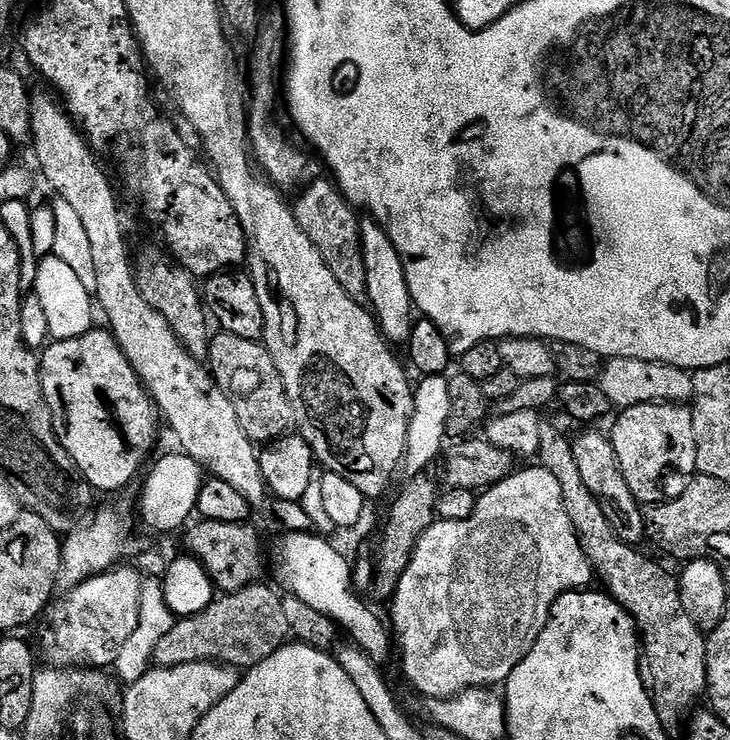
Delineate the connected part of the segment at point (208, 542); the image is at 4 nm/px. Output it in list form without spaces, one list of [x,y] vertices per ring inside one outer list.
[[[201,519],[199,523],[188,532],[187,551],[204,562],[208,572],[225,593],[236,592],[239,588],[265,579],[264,540],[252,522],[235,524],[222,520]]]

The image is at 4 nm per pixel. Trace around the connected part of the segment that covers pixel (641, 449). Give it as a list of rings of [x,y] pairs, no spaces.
[[[653,402],[650,404],[633,404],[631,406],[625,407],[624,412],[620,417],[617,415],[616,420],[616,429],[610,432],[613,442],[616,444],[616,448],[621,455],[621,458],[633,477],[637,481],[645,480],[648,484],[664,484],[664,496],[671,498],[674,496],[680,496],[683,494],[686,485],[689,483],[690,478],[697,475],[698,469],[696,469],[696,463],[700,460],[700,440],[696,437],[696,416],[694,413],[688,409],[689,405],[684,402]]]

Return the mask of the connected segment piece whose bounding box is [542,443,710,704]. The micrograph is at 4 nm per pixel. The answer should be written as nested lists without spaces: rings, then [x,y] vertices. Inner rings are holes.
[[[560,444],[543,445],[544,460],[543,467],[551,468],[565,487],[565,495],[568,501],[568,513],[574,522],[576,531],[580,533],[581,541],[589,559],[592,560],[598,576],[608,583],[607,589],[618,597],[644,624],[648,627],[646,632],[646,668],[652,671],[654,679],[660,683],[660,688],[664,692],[669,692],[672,696],[677,696],[684,704],[692,704],[700,695],[709,691],[709,665],[710,665],[710,640],[702,629],[701,621],[693,615],[682,587],[681,577],[670,569],[663,568],[656,560],[651,560],[648,556],[643,556],[640,552],[635,552],[631,543],[622,541],[616,537],[616,532],[612,529],[610,521],[604,517],[605,505],[598,499],[597,493],[589,490],[584,485],[584,479],[580,473],[580,460],[572,457]]]

